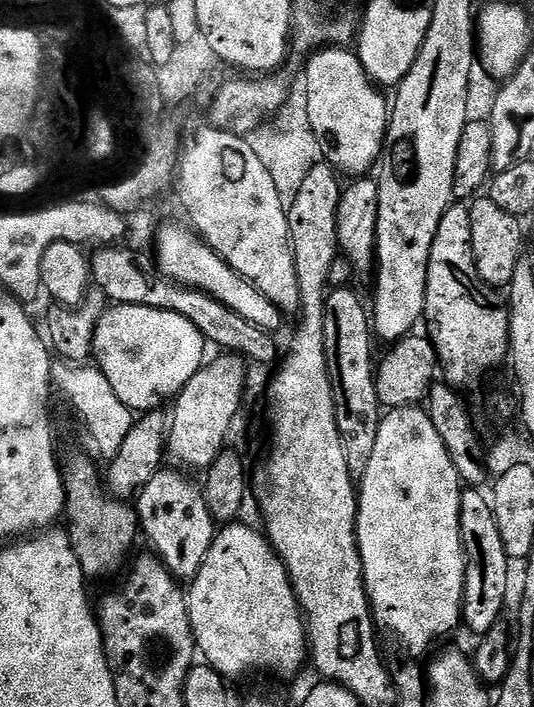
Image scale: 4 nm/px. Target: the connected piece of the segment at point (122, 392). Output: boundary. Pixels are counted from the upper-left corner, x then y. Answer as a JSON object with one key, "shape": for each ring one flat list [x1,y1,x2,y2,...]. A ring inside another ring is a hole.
{"shape":[[117,304,109,307,97,322,91,355,121,402,133,413,143,414,163,409,167,400,175,401,186,382,205,363,204,347,204,336,182,314,144,305]]}

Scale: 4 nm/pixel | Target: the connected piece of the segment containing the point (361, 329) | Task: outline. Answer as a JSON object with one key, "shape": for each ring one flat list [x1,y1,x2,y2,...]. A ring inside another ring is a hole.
{"shape":[[346,288,333,289,325,297,323,346,331,378,331,392,334,394,335,421,346,454,347,468,352,475,360,476,369,464,369,458,373,456,377,426,382,419,382,406,378,384,373,378,374,360,372,364,366,312,359,298]]}

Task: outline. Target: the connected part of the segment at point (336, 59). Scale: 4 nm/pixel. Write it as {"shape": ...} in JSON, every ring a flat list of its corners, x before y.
{"shape":[[344,46,321,48,307,57,308,65,304,68,304,112,308,115,306,127,316,135,320,144,319,155,337,173,349,172,349,177,364,178,381,159,384,150,384,138,388,135,390,100,377,85,373,84,355,51]]}

